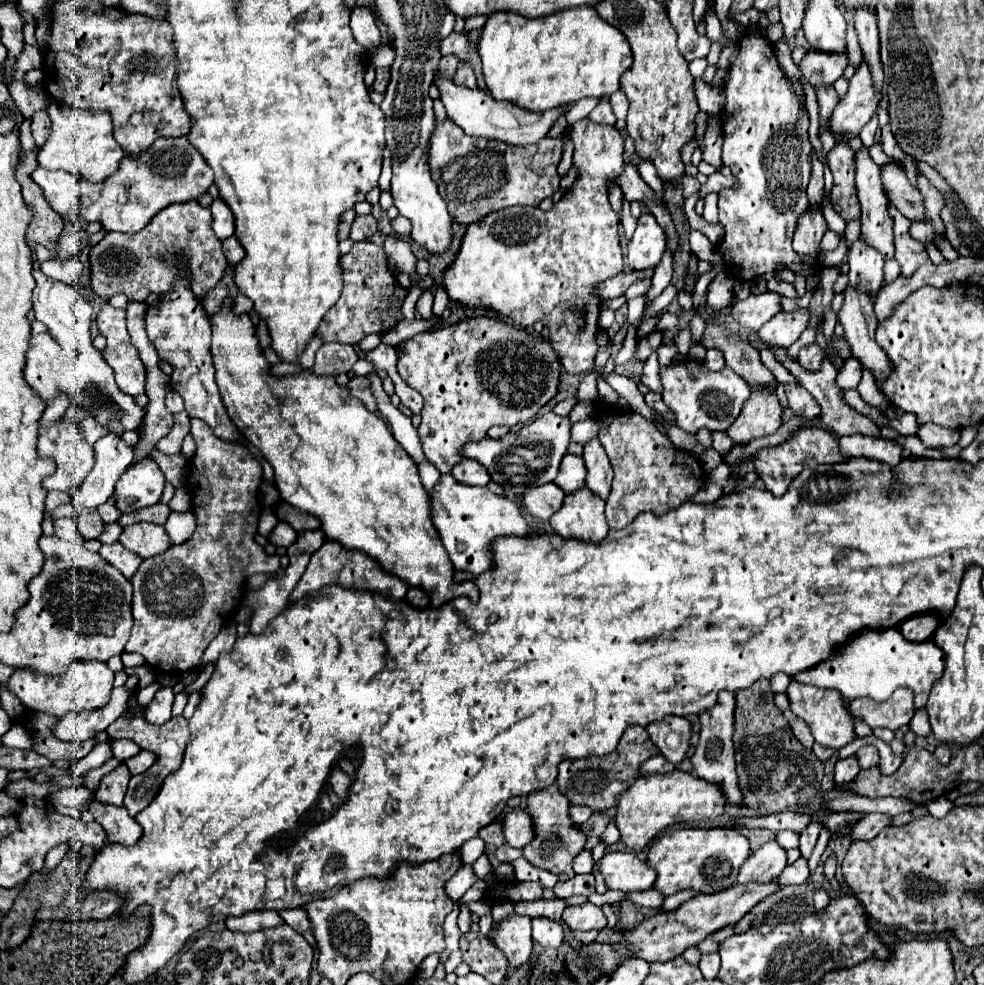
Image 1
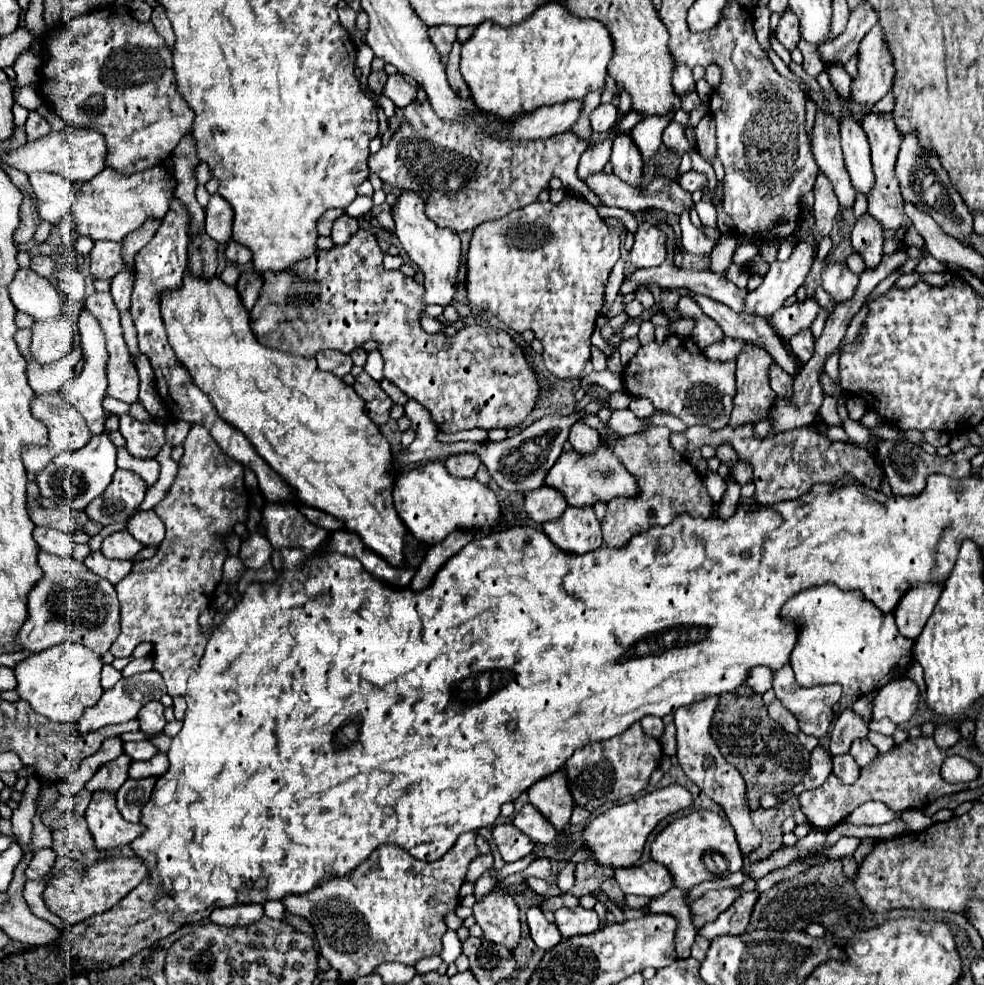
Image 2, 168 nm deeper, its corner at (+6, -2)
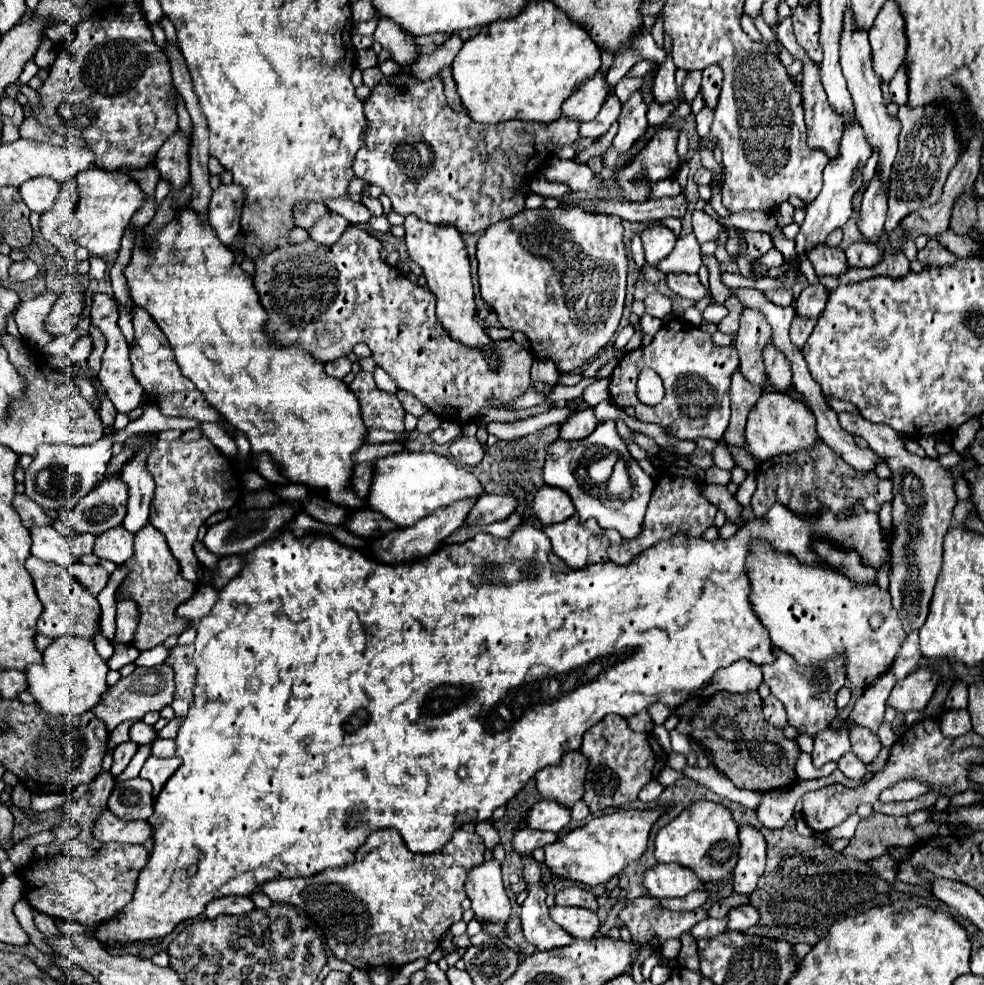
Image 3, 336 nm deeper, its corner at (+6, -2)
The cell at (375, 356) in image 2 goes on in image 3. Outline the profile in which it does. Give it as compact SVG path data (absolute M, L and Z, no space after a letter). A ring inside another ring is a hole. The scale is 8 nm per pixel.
M376 368L376 370L374 370L374 378L376 378L376 384L378 384L382 390L386 390L386 392L390 392L390 394L396 394L396 392L398 392L396 382L394 382L382 368Z

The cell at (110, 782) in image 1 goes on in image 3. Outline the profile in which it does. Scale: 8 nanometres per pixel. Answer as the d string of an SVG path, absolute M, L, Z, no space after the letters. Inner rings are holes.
M132 740L120 744L120 746L114 750L114 762L112 762L112 768L110 768L114 776L120 776L120 774L124 772L124 768L128 766L128 762L132 760L132 756L134 756L136 750L138 750L138 744L132 742Z

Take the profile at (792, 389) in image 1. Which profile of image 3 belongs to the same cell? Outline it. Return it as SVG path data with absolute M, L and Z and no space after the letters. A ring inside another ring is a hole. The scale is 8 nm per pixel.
M770 340L770 344L766 344L766 348L764 348L764 364L766 364L766 376L768 376L768 380L770 380L780 392L784 392L786 386L792 384L790 362L786 360L786 356L782 356L782 352L778 352L778 348L774 348L772 340Z

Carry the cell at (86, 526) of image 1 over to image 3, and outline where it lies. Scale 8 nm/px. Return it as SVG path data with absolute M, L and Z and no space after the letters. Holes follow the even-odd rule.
M16 494L12 500L12 508L18 512L22 526L24 528L34 528L34 526L46 526L52 524L52 520L46 516L46 512L42 510L42 506L34 504L34 500L30 500L26 494Z

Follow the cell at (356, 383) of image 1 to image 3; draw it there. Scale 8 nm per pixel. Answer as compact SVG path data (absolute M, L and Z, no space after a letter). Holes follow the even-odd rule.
M360 370L350 384L354 396L360 402L360 416L366 428L386 428L392 432L404 432L404 408L394 394L382 392L370 372Z

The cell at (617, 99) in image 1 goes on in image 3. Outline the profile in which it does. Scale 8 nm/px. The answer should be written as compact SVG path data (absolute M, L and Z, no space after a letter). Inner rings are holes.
M624 76L616 88L614 88L614 94L620 98L620 102L628 100L636 90L640 90L644 84L644 78L634 78L634 76Z

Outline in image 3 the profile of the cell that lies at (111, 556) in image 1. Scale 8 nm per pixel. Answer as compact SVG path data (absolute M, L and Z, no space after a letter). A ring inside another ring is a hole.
M72 564L68 566L68 572L92 594L98 596L98 592L108 582L108 572L102 566L86 566L86 564Z

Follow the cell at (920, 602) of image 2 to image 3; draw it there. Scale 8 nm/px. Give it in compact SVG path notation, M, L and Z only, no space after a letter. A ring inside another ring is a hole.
M840 412L840 426L852 436L860 436L868 446L886 460L892 470L894 484L894 504L892 504L892 526L894 544L890 546L890 596L892 606L898 612L906 632L920 630L932 600L932 590L942 568L942 540L952 522L952 508L956 504L954 480L950 470L942 468L932 458L920 458L904 448L902 438L886 424L874 424L860 414Z

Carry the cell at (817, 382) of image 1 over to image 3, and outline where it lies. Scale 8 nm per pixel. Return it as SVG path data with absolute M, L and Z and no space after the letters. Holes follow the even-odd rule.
M670 272L666 274L666 284L668 288L688 300L702 300L706 296L706 288L700 284L698 274L684 274L684 272Z

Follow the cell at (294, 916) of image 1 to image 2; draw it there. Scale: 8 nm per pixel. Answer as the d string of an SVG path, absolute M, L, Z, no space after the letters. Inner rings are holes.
M276 900L266 902L264 912L266 912L266 916L270 916L274 920L286 920L286 908L284 908L282 902L276 902Z

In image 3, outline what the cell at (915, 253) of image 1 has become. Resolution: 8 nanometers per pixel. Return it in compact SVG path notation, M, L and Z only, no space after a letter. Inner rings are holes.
M850 4L846 6L846 12L844 12L844 28L842 28L842 40L840 40L840 68L842 68L842 74L844 74L844 78L846 78L846 82L848 82L848 88L850 88L850 94L852 94L852 100L854 100L854 106L856 106L856 116L858 116L858 120L862 122L862 126L866 128L866 136L868 136L868 140L870 140L870 144L874 146L874 148L878 148L880 150L880 164L882 164L882 178L886 180L886 184L888 184L888 180L890 180L890 168L892 168L892 162L894 162L894 158L896 158L896 150L898 150L898 132L900 132L900 122L898 122L898 118L890 118L888 116L888 112L886 112L886 106L882 104L882 92L880 92L880 80L878 80L878 76L874 76L874 70L872 70L872 60L870 60L870 42L868 42L868 30L864 30L864 28L854 28L854 16L850 16Z

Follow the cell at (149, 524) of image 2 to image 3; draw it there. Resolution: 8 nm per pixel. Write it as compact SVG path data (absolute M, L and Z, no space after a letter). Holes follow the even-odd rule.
M152 524L136 532L134 536L134 556L124 564L128 568L126 578L118 586L120 598L130 598L138 604L138 628L134 632L134 640L130 642L136 650L146 652L166 642L170 636L180 636L192 626L192 620L184 620L176 616L176 608L188 602L196 594L196 584L182 578L178 562L170 556L170 548L162 532L158 532Z

